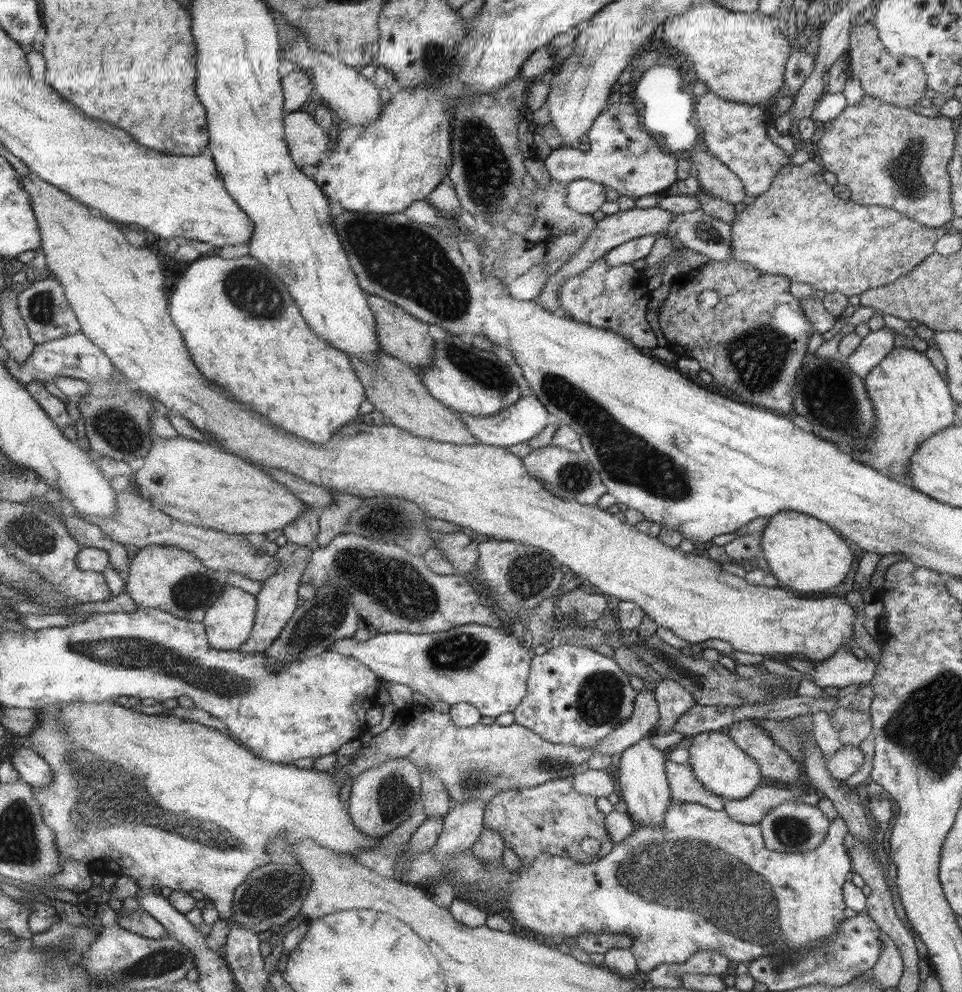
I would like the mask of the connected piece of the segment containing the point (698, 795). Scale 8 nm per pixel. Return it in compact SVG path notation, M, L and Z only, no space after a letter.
M667 759L665 773L673 802L697 803L710 809L722 809L725 799L707 791L694 777L689 764L678 764Z

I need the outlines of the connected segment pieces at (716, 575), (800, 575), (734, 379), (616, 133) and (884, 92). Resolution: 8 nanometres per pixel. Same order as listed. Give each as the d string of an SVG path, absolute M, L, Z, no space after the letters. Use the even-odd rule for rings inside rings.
M29 171L29 174L19 177L34 206L48 268L66 288L68 301L80 320L81 331L109 355L113 364L139 392L147 393L160 409L175 410L197 430L207 433L212 438L209 444L245 458L251 464L257 463L260 468L276 468L300 476L329 492L345 492L361 498L405 498L421 504L422 511L429 518L465 526L496 541L514 541L543 549L554 556L559 564L567 566L570 576L574 576L581 585L593 585L599 594L609 594L616 600L633 602L657 627L667 628L691 645L715 639L727 642L739 653L765 657L773 654L803 654L815 663L833 656L837 648L851 648L849 642L853 642L853 608L847 606L841 598L802 599L777 590L778 587L748 584L742 577L725 572L717 561L691 551L683 552L678 546L671 548L657 536L639 532L634 525L621 522L613 513L599 509L597 505L584 505L556 497L542 482L527 473L522 459L507 452L506 447L481 443L444 443L415 436L391 424L367 425L361 420L355 424L346 424L325 444L315 444L275 428L269 424L269 420L241 404L235 404L229 394L201 378L197 368L191 364L189 354L181 342L181 334L173 328L173 321L170 314L167 314L163 276L159 270L159 260L153 252L145 250L145 247L129 246L113 220L93 216L90 207L62 192L54 184L49 184L35 172Z
M795 511L778 512L765 518L765 523L760 536L760 560L769 573L776 578L779 585L785 584L791 590L799 590L799 592L823 592L843 582L845 574L851 568L853 556L851 556L849 546L831 530L830 525L815 517Z
M708 260L703 266L679 273L671 282L662 307L658 311L660 330L666 339L664 346L677 359L693 358L700 369L709 372L715 382L731 388L745 404L755 404L789 414L791 390L795 386L795 374L805 358L805 346L811 336L810 319L802 311L799 301L789 294L789 280L783 276L767 275L755 271L743 263L731 260ZM702 290L713 290L718 294L716 305L709 310L699 310L697 296Z
M613 103L594 118L588 130L589 150L581 152L564 146L552 150L544 160L545 170L555 182L587 179L607 188L613 188L618 196L633 200L647 194L655 194L669 189L675 178L675 158L663 158L659 144L639 126L639 118L631 104Z
M864 16L857 23L857 27L850 31L845 55L849 73L851 72L860 80L860 87L865 95L905 108L924 103L923 96L927 88L926 73L922 64L909 56L897 58L891 56L882 41L878 39L878 32L870 18Z

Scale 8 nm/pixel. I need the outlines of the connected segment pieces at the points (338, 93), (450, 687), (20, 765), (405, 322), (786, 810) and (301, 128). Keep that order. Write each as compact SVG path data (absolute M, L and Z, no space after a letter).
M302 32L296 36L294 42L280 52L281 59L285 61L293 60L294 66L306 70L307 75L311 75L313 91L327 102L327 108L337 116L337 120L349 124L350 127L367 127L376 122L380 115L381 102L377 94L377 86L373 86L369 80L359 76L353 67L349 67L339 62L333 56L325 52L317 52L310 48L307 39Z
M463 624L437 634L379 633L365 642L355 642L349 637L341 638L335 640L327 651L361 661L383 683L405 685L411 691L425 696L427 703L438 700L448 705L469 703L479 710L481 716L494 718L499 714L512 712L522 702L526 695L527 672L530 672L529 660L532 659L531 654L523 646L519 646L515 638L511 638L511 633L479 624Z
M15 746L11 751L13 766L18 769L20 780L33 787L46 787L51 781L53 771L51 765L30 747Z
M370 295L369 303L374 315L374 333L378 340L378 348L410 365L416 373L420 374L423 367L431 364L434 356L432 345L434 340L427 333L428 324L416 319L393 301L388 301L383 297Z
M789 800L772 808L757 824L765 839L765 847L773 852L803 854L817 848L826 840L830 820L816 806Z
M293 111L284 118L287 152L298 168L312 170L319 162L319 156L329 150L329 138L305 112Z

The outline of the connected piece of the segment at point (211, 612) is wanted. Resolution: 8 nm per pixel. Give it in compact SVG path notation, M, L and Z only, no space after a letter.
M224 584L222 595L206 610L201 624L206 626L207 640L219 651L237 651L243 643L250 639L254 627L254 616L257 614L257 597L238 587Z

